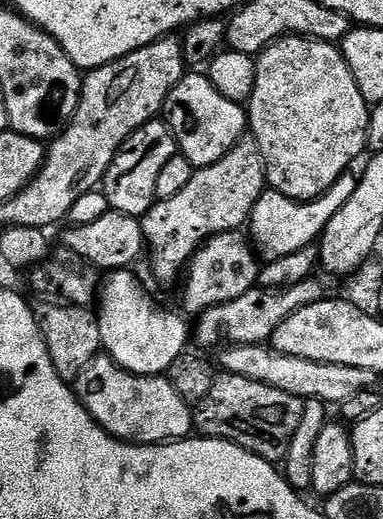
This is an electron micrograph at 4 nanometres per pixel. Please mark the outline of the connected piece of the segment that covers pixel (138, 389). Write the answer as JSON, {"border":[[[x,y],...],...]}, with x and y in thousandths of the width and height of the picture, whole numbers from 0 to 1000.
{"border":[[[285,684],[251,686],[188,734],[185,746],[201,757],[201,773],[230,790],[248,815],[339,855],[480,848],[507,830],[507,788],[457,759],[457,744],[446,744],[441,730],[428,723],[355,724],[326,717]]]}

